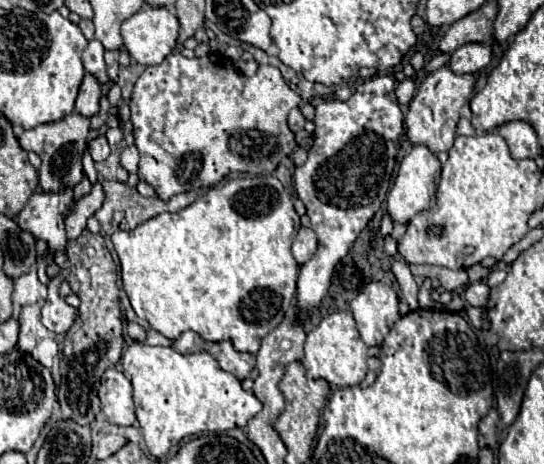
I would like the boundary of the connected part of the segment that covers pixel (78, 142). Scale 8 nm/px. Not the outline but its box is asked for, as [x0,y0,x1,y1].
[17,112,89,192]

